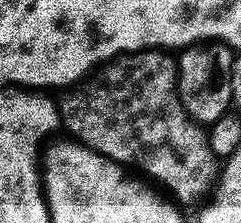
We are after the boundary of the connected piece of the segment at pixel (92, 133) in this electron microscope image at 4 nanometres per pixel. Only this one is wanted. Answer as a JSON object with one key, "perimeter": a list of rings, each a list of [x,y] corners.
{"perimeter":[[[161,48],[135,50],[132,54],[110,61],[107,66],[113,73],[110,82],[97,83],[85,80],[74,85],[69,90],[69,95],[65,94],[59,98],[61,126],[69,129],[73,133],[70,135],[81,145],[90,146],[105,158],[110,158],[118,164],[128,164],[130,167],[138,166],[155,181],[162,182],[178,203],[197,202],[208,190],[210,193],[214,189],[219,178],[219,158],[217,162],[217,154],[205,135],[206,127],[194,121],[181,102],[177,58],[169,54],[172,53]]]}

